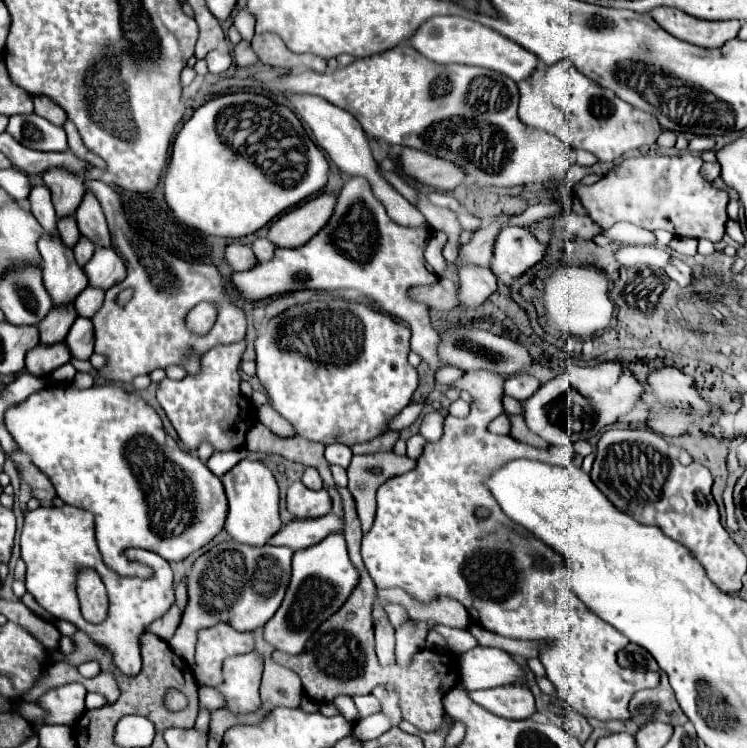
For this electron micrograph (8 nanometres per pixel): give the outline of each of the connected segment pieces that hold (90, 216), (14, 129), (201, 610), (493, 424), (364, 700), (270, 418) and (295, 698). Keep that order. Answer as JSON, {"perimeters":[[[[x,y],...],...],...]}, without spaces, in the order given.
{"perimeters":[[[[90,192],[84,196],[74,218],[78,222],[80,234],[84,238],[88,238],[90,242],[94,242],[96,248],[108,248],[110,246],[110,234],[108,234],[108,226],[104,220],[104,212],[102,212],[98,200],[94,196],[90,196]]],[[[36,114],[10,116],[6,132],[16,142],[20,142],[22,146],[26,146],[30,150],[42,150],[42,152],[68,150],[66,132],[60,126],[54,126]]],[[[234,540],[216,544],[210,552],[202,554],[186,574],[188,604],[176,634],[168,642],[170,648],[192,664],[198,630],[216,626],[218,622],[226,622],[238,632],[254,632],[256,628],[264,626],[278,610],[286,584],[290,582],[290,560],[290,548],[270,544],[250,548]]],[[[505,414],[500,415],[490,422],[488,429],[495,434],[508,435],[510,431],[510,421]]],[[[366,694],[366,696],[354,696],[354,702],[360,710],[360,718],[366,718],[370,714],[376,714],[380,712],[380,704],[378,700],[372,696],[372,694]]],[[[264,404],[256,410],[256,416],[258,416],[258,422],[262,422],[264,426],[268,426],[274,434],[278,436],[294,436],[294,430],[290,428],[290,424],[282,422],[282,418],[274,412],[274,408],[270,404]]],[[[256,640],[254,652],[262,654],[264,658],[264,682],[260,686],[260,694],[268,694],[268,698],[262,698],[262,708],[258,712],[272,712],[274,708],[298,708],[300,700],[304,696],[300,678],[296,672],[274,664],[270,660],[274,648],[270,648],[264,640]]]]}

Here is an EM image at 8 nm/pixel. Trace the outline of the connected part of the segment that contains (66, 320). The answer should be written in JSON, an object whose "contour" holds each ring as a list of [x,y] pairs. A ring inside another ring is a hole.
{"contour":[[[74,306],[70,308],[52,308],[48,316],[38,324],[40,344],[60,344],[66,338],[66,332],[76,320]]]}

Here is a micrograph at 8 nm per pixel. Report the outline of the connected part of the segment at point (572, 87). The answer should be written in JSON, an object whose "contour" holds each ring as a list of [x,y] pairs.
{"contour":[[[568,60],[548,66],[544,76],[544,94],[566,114],[566,120],[572,124],[572,146],[596,154],[602,162],[612,162],[628,150],[650,146],[660,134],[660,124],[652,114],[632,108],[614,92],[590,82]]]}

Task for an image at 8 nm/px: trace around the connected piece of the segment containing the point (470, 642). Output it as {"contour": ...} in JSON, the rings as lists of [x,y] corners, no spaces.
{"contour":[[[436,625],[433,630],[440,633],[449,647],[458,653],[464,653],[478,646],[476,639],[467,629],[450,628],[444,625]]]}

